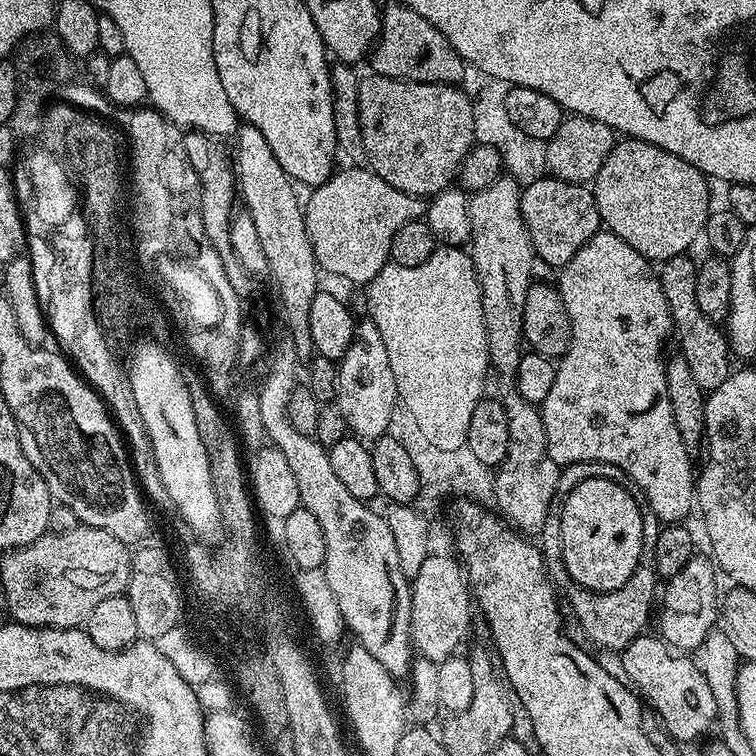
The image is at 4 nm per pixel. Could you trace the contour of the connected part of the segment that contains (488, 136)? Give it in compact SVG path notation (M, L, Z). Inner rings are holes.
M468 66L464 70L462 87L472 99L474 130L476 131L477 141L499 148L505 169L516 168L519 164L525 164L528 168L543 169L545 167L541 141L522 134L522 130L518 130L514 126L514 122L510 122L510 113L506 110L506 94L510 85L505 80L494 78L494 74L486 74L486 70L478 70Z

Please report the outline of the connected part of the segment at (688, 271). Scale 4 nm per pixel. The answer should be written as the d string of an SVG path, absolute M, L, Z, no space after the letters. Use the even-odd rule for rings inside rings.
M685 254L663 261L659 265L658 275L660 285L662 286L662 294L666 294L666 302L672 315L674 340L680 343L680 348L678 348L679 355L686 358L686 366L690 366L690 374L698 381L698 386L701 390L707 394L718 390L718 386L722 386L722 382L726 382L726 378L732 375L734 371L734 365L732 365L734 357L732 348L728 345L725 329L710 318L706 318L706 314L702 314L702 309L698 307L698 290L696 289L696 270L698 264L695 259L692 261L690 257L691 255Z

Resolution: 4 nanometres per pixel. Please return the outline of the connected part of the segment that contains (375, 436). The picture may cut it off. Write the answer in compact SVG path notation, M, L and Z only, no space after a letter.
M367 318L361 319L354 328L354 335L346 354L338 361L336 369L335 404L342 410L342 418L346 418L349 433L355 434L365 442L375 442L389 431L392 424L392 411L398 408L394 370L390 370L390 358L386 354L386 342L382 342L382 334L378 326Z

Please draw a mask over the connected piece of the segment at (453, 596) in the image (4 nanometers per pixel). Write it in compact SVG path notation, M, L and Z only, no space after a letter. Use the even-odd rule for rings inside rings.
M430 554L418 569L418 578L410 582L410 630L412 647L423 659L440 665L457 655L460 643L468 636L474 616L474 597L468 586L467 571L455 555ZM453 556L453 557L452 557Z

